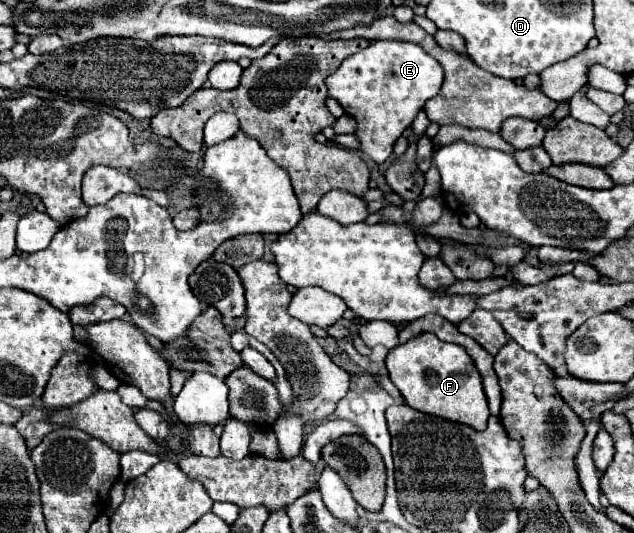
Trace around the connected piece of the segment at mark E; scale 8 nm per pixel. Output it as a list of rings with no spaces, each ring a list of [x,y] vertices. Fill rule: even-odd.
[[[373,41],[363,51],[347,57],[343,65],[325,79],[325,83],[329,95],[339,101],[349,117],[355,117],[355,135],[361,141],[363,153],[367,153],[375,163],[383,163],[391,155],[393,143],[423,109],[423,103],[439,93],[443,69],[415,43]]]

